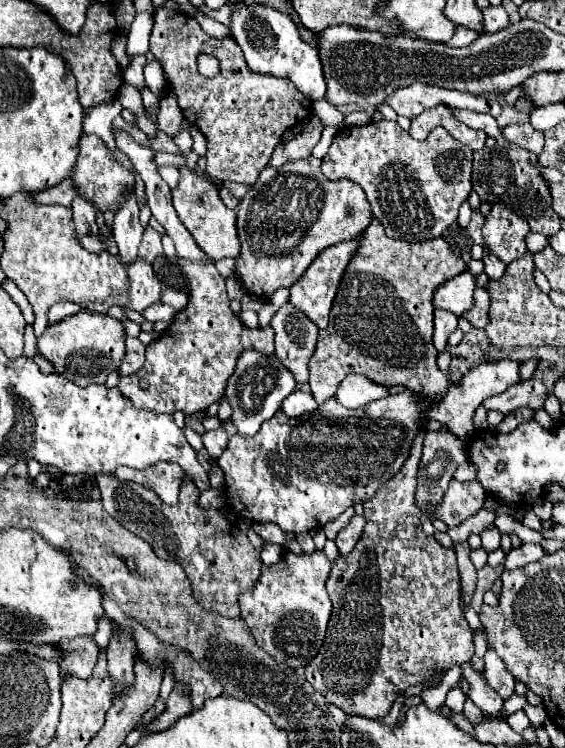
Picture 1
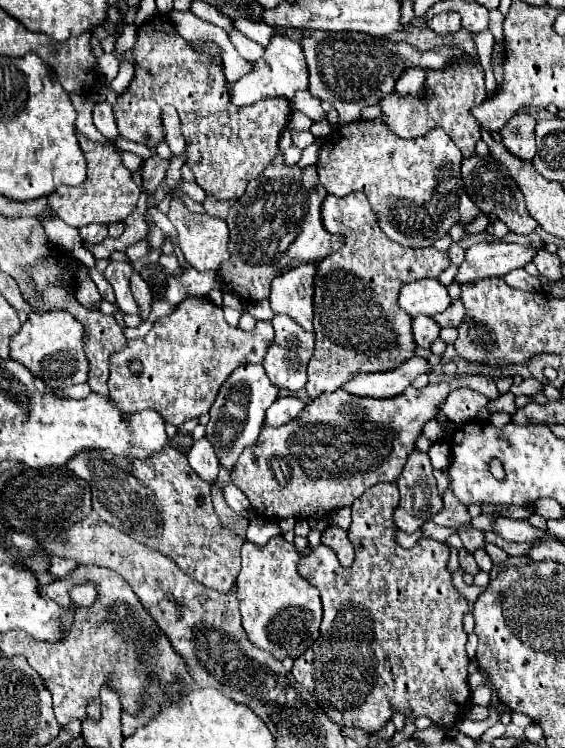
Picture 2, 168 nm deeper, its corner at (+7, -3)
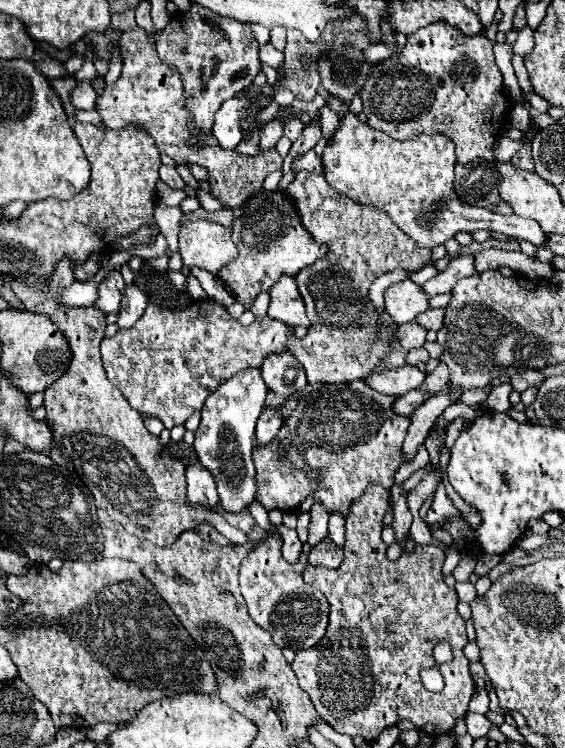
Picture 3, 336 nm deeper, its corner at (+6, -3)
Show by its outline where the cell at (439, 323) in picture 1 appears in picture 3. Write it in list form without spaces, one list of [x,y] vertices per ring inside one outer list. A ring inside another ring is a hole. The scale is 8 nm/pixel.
[[[408,322],[406,326],[398,326],[396,328],[396,342],[404,348],[404,350],[412,350],[412,348],[420,348],[426,342],[426,328],[418,326],[416,322]]]

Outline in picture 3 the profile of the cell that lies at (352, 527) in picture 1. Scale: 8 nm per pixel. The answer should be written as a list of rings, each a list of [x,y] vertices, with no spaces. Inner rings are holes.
[[[324,538],[308,554],[308,562],[312,566],[326,566],[326,568],[338,568],[342,564],[342,558],[344,558],[342,548],[336,546],[330,538]]]

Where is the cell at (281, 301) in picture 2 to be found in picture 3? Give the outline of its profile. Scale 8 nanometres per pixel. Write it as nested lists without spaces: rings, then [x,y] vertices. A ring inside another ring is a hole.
[[[282,276],[270,288],[268,316],[288,326],[304,326],[304,328],[310,326],[310,320],[306,318],[304,302],[302,302],[302,296],[298,294],[294,276]]]

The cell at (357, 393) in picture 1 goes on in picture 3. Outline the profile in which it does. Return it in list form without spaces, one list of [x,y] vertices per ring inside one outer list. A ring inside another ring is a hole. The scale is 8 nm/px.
[[[402,366],[398,370],[376,372],[366,382],[368,382],[368,386],[372,386],[374,390],[378,390],[382,394],[398,396],[398,394],[406,394],[406,392],[418,388],[422,384],[424,376],[426,374],[420,372],[416,366]]]

